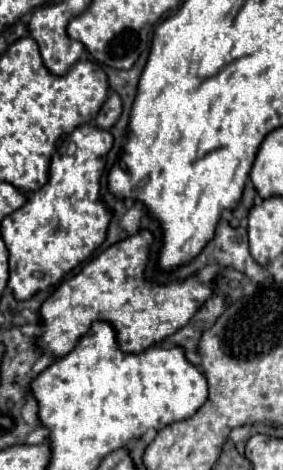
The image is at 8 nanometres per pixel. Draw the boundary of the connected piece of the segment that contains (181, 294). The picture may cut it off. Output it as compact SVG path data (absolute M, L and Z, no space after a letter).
M140 230L138 234L106 248L102 254L86 262L76 276L64 280L40 306L42 332L36 338L38 348L48 356L62 358L74 348L78 338L88 332L90 324L100 320L114 328L116 342L122 352L138 354L186 326L194 312L210 298L212 286L198 282L194 276L168 286L150 286L144 280L150 244L152 234L148 230Z

